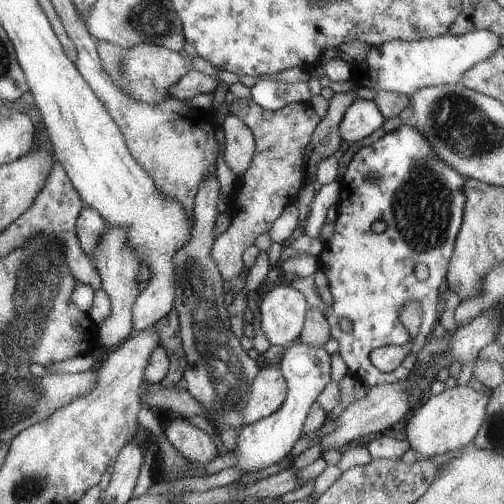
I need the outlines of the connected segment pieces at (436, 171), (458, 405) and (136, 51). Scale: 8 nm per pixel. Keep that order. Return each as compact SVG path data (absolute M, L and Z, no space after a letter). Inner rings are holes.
M411 121L400 125L392 133L385 134L371 146L354 149L350 157L336 204L335 231L316 256L319 270L328 279L328 288L333 298L332 305L324 314L331 338L338 342L339 353L347 364L349 374L367 387L393 384L403 381L411 374L420 349L430 340L433 328L438 323L438 292L444 282L442 278L447 275L455 238L463 221L466 178L437 157L425 136L421 135ZM418 262L424 262L428 267L429 274L425 280L418 280L414 276L414 268ZM407 300L416 300L423 310L421 327L415 335L399 319L399 310ZM342 317L352 323L350 332L344 332L339 327L338 321ZM388 345L410 345L411 349L396 370L383 373L370 362L369 356L372 350Z
M468 384L455 385L432 395L412 414L406 424L406 436L412 450L415 450L419 457L430 457L470 445L482 424L490 392L491 390L487 390L486 394L482 394Z
M98 40L97 51L101 65L116 86L130 95L130 98L149 105L156 105L168 96L168 89L192 69L179 51L154 43L142 43L126 48Z

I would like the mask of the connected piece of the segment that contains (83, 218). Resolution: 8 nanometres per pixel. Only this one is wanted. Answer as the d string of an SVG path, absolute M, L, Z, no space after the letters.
M92 207L82 209L75 224L75 231L81 249L91 258L93 250L98 246L101 236L105 233L105 220Z

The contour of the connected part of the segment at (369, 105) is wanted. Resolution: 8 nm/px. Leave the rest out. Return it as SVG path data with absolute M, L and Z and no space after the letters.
M357 98L344 113L339 133L343 142L346 140L352 145L382 127L384 121L376 102Z

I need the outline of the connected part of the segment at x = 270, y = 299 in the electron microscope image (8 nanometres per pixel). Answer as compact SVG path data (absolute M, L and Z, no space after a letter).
M276 284L260 301L261 327L271 345L297 341L309 305L304 294L286 284Z

